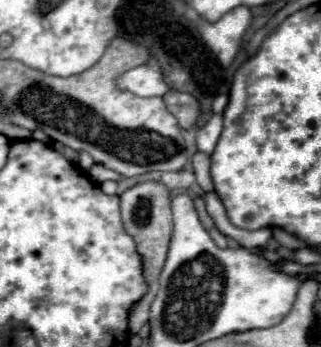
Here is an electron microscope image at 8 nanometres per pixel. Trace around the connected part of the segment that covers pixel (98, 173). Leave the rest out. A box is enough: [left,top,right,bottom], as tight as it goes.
[87,165,121,181]

